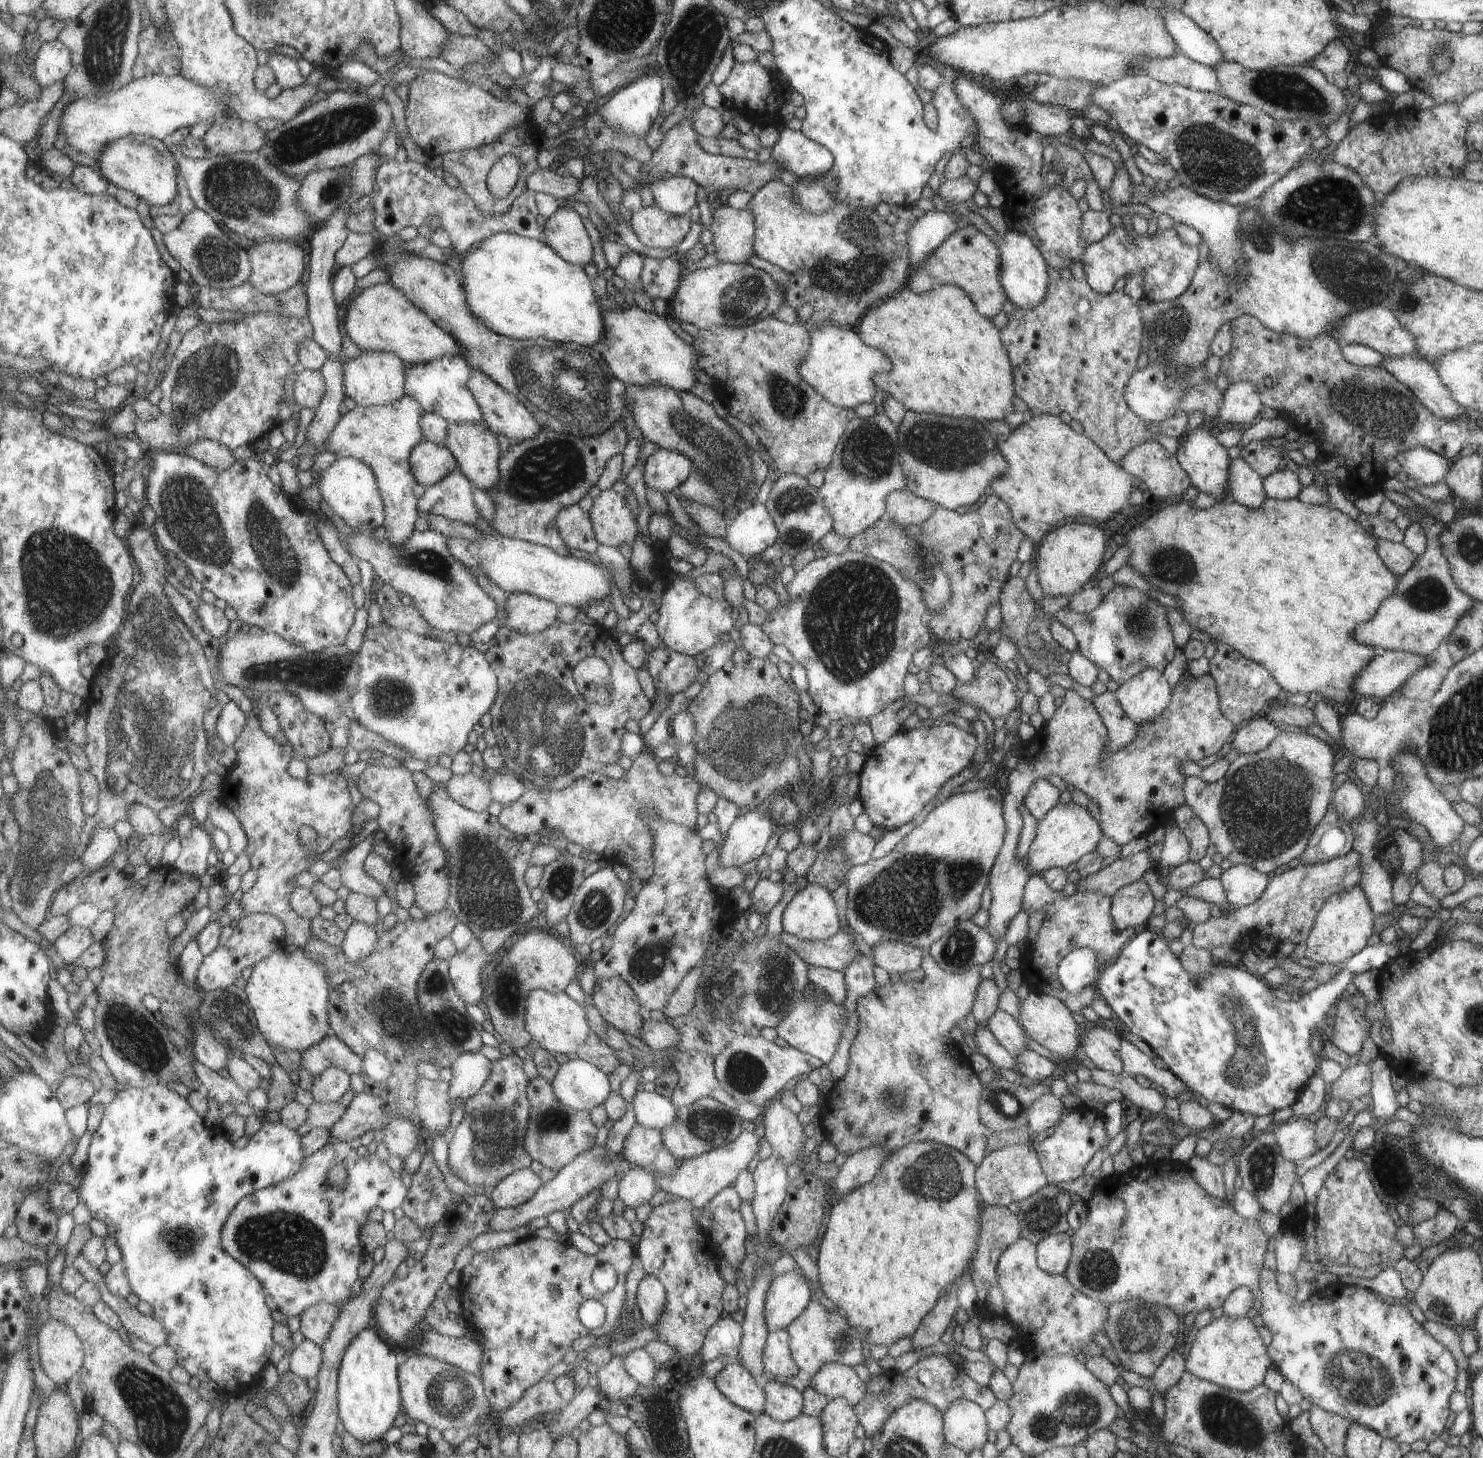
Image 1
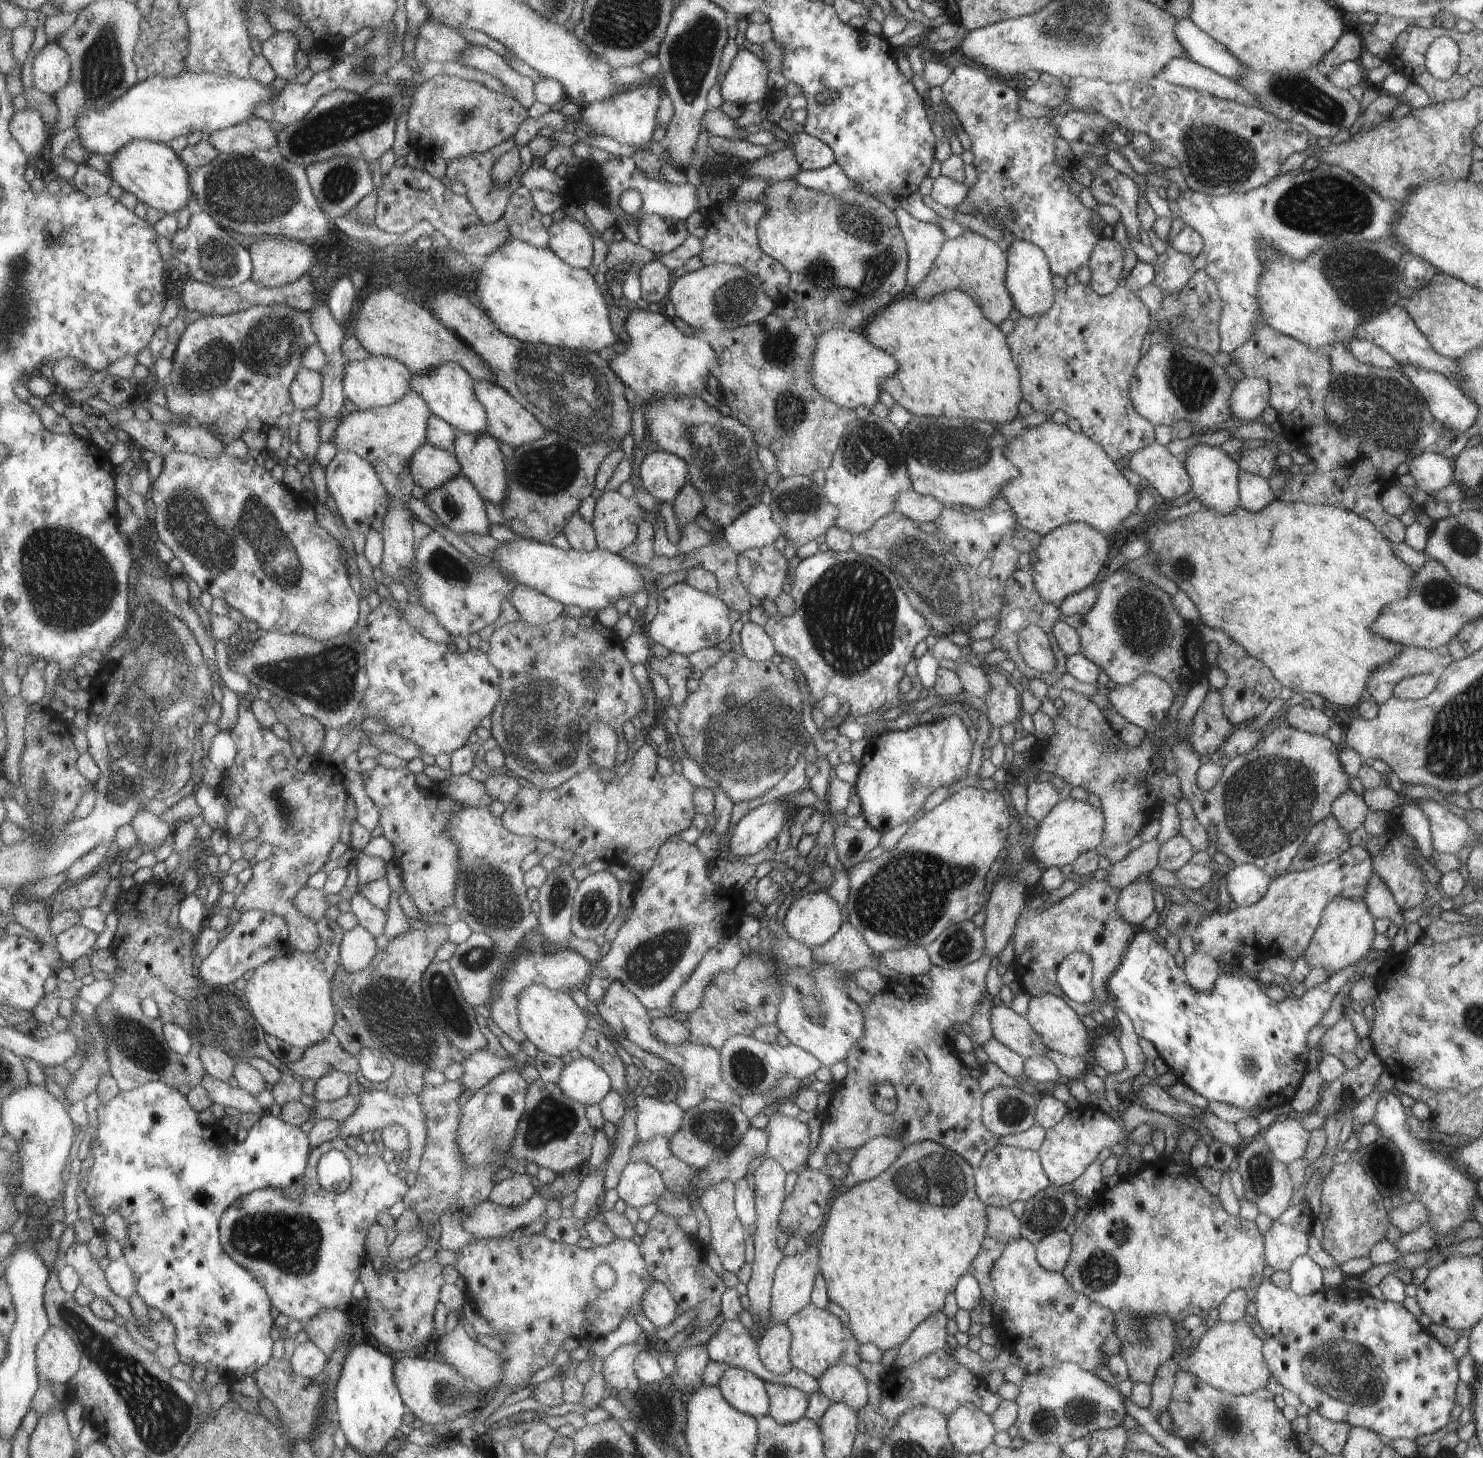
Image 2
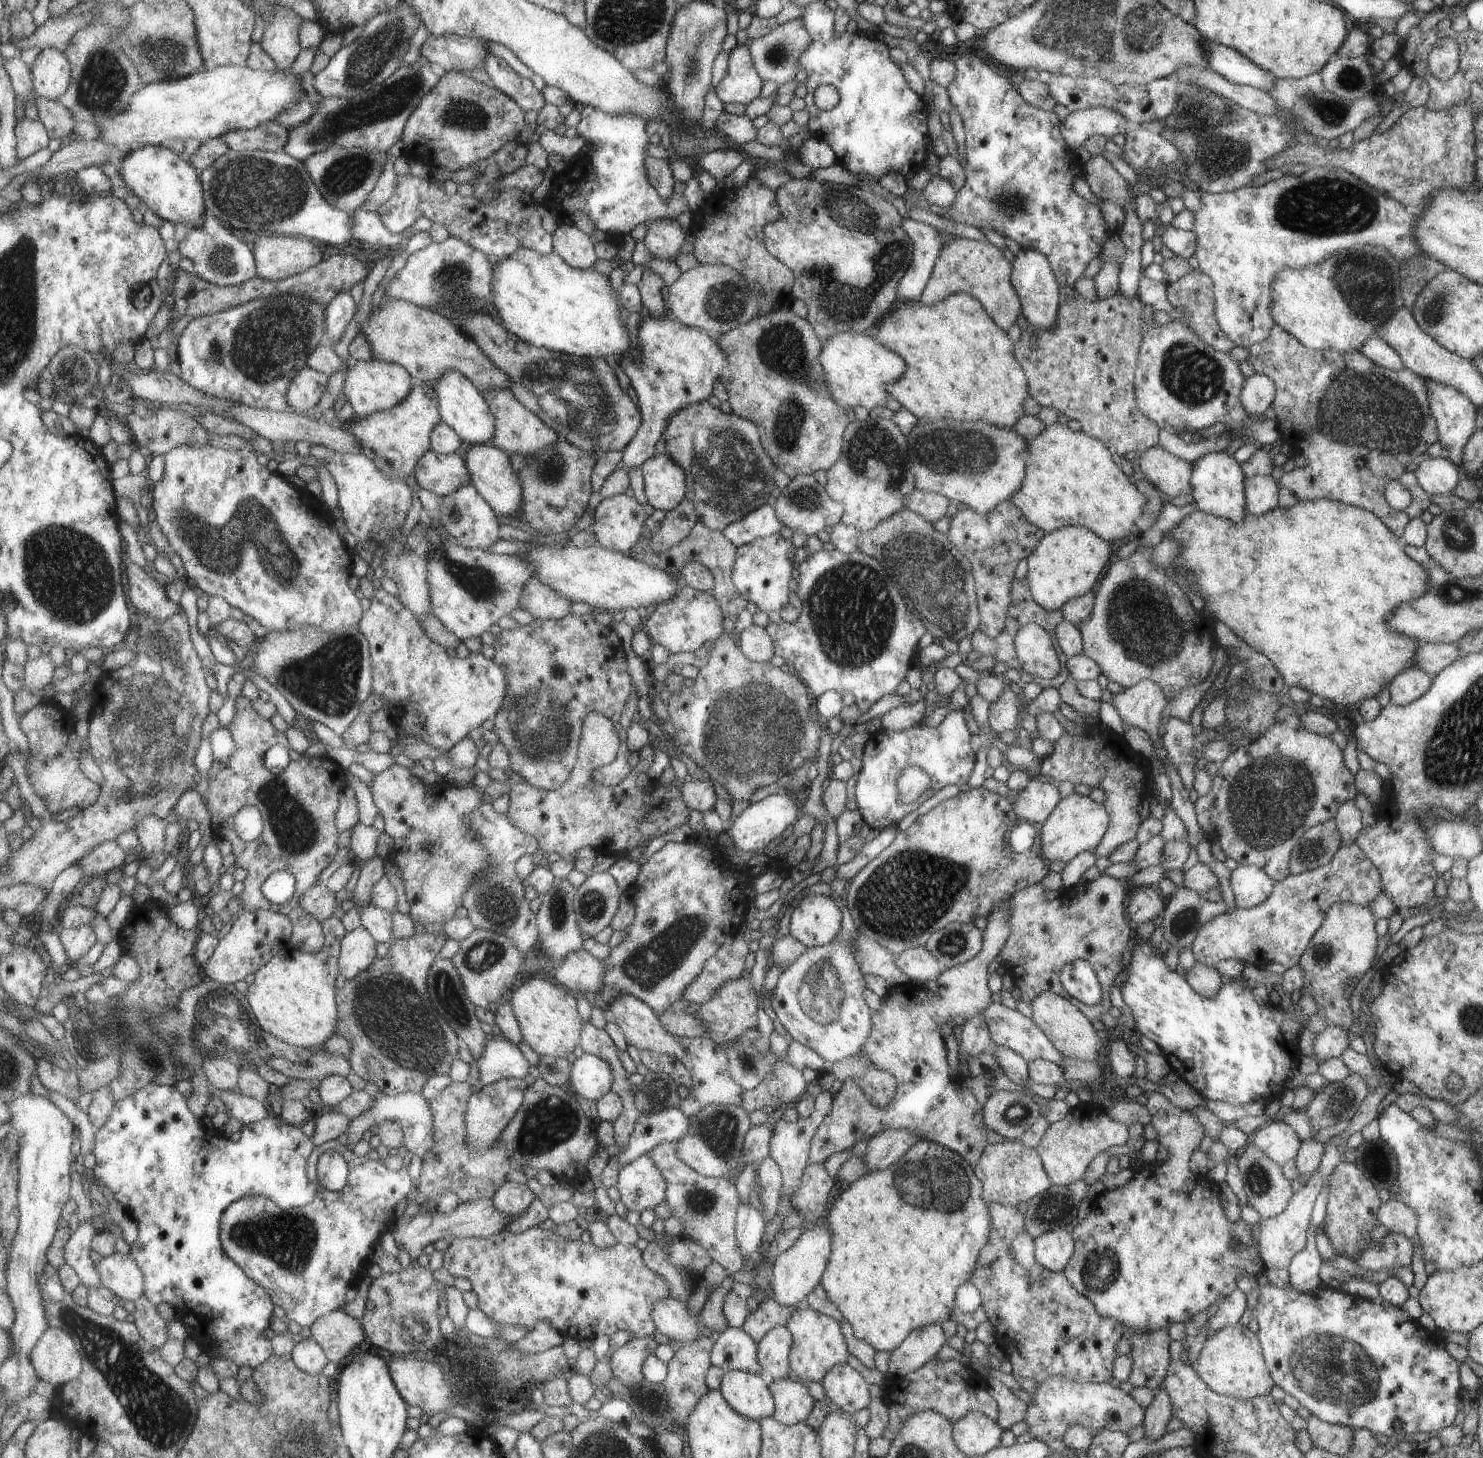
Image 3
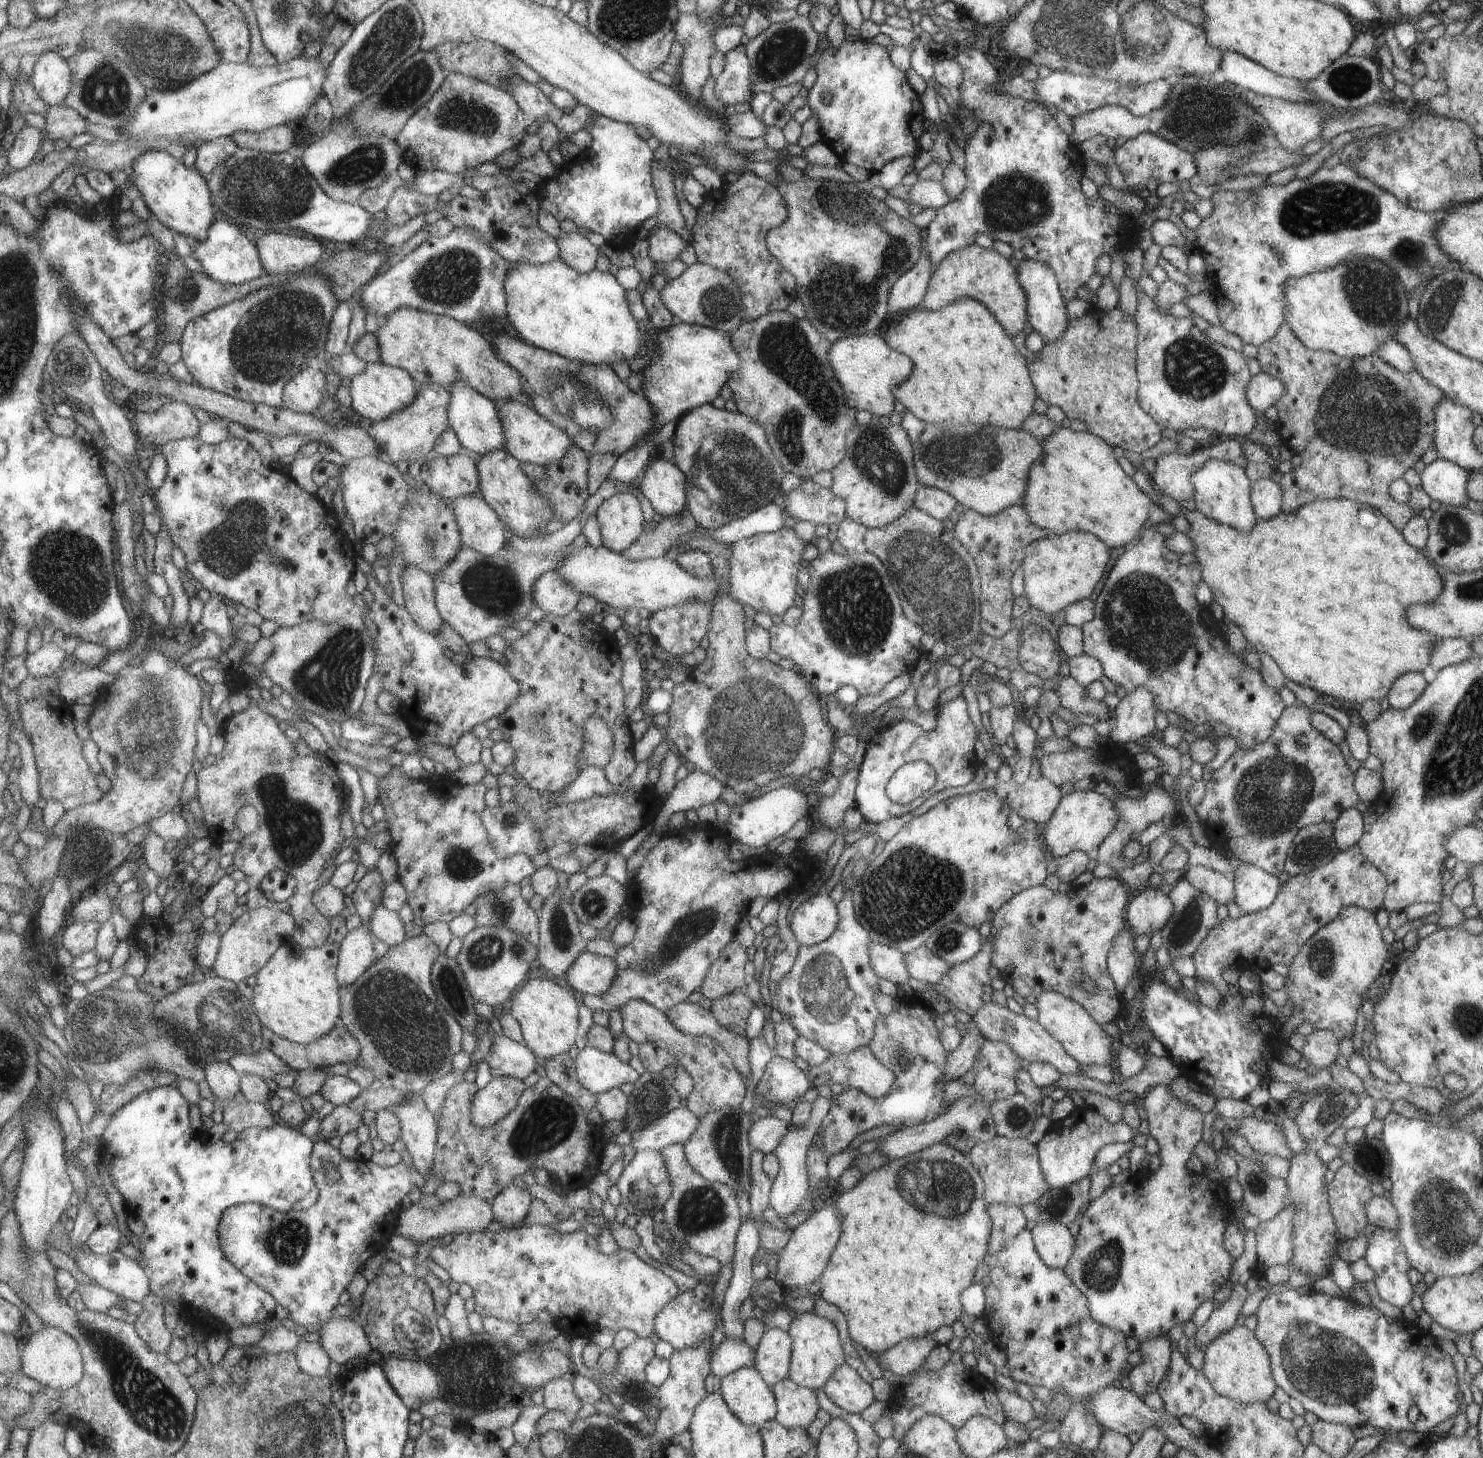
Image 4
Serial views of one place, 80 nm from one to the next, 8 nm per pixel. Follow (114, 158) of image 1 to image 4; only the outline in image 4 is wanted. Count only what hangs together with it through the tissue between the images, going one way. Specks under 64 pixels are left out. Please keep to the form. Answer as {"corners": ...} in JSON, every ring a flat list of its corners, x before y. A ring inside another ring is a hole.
{"corners":[[150,150,139,155,133,163,132,170,136,176,134,184,146,200,147,208,157,216,163,225,173,230,174,234,189,235,190,237,195,237,198,241,205,240,208,237,209,229,219,217,214,209,212,192,210,188,207,188,207,182,202,172,199,172,195,166,185,166,182,160,167,151,161,150]]}

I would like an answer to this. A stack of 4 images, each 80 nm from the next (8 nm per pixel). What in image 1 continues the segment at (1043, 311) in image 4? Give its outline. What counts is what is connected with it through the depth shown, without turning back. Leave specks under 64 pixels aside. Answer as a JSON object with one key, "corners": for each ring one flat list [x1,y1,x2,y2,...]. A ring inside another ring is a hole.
{"corners":[[1005,231,1002,235,997,234,995,240,1000,253,999,282,1004,288,1007,298,1016,307,1022,309,1030,309,1043,303,1047,296,1047,266,1041,258,1040,250,1035,248,1027,235,1017,231]]}

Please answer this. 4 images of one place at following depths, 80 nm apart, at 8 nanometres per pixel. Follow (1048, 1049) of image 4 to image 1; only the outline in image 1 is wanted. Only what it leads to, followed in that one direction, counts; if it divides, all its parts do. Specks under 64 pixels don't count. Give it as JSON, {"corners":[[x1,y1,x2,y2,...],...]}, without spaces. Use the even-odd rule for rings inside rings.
{"corners":[[997,1008,986,1022,986,1027,991,1031,994,1039,1012,1057,1016,1057,1026,1049,1024,1028,1018,1026,1017,1021,1018,1018]]}

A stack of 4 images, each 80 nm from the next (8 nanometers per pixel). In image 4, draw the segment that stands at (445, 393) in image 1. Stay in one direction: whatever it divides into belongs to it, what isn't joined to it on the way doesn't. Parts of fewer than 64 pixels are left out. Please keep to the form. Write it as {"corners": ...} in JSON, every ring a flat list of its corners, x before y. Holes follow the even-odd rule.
{"corners":[[455,382,449,388,449,392,453,396,453,400,449,404,449,420,451,420,451,427,457,432,463,450,477,458,497,452,497,450,505,450,507,436,503,420,497,410,497,404,489,398,485,398,467,382]]}

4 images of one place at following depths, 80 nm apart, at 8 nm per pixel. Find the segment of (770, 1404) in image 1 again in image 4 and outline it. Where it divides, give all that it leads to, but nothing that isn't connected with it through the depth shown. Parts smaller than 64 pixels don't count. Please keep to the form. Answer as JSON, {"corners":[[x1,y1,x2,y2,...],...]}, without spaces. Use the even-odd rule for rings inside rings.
{"corners":[[779,1380,771,1387,776,1400,776,1416,774,1420,784,1428,804,1428,815,1419,820,1411,816,1393,789,1380]]}

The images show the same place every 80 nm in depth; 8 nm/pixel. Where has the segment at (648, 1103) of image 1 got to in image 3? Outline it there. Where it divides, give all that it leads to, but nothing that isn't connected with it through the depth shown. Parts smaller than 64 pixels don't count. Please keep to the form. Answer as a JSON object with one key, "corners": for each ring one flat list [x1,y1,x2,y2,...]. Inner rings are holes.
{"corners":[[678,1106,655,1110,651,1114,640,1116,637,1127,633,1130,627,1151,619,1153,619,1172,623,1167,634,1162,639,1156,653,1150,661,1142,675,1142,687,1132,689,1117]]}

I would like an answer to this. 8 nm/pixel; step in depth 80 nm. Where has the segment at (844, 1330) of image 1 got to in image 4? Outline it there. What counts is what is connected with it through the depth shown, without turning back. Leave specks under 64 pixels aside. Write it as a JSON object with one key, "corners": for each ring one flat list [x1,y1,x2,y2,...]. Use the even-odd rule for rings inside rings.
{"corners":[[813,1311,793,1316,789,1326,789,1337,792,1338,792,1363,789,1364,789,1380,797,1385,819,1390,829,1380,833,1372,843,1365,841,1340,835,1326,827,1318,817,1316]]}

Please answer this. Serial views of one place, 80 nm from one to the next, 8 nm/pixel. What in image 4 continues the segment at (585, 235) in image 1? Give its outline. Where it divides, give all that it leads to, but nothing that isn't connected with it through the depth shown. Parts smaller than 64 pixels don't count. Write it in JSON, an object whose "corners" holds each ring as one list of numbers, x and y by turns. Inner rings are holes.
{"corners":[[561,232,559,242,560,258,581,274,593,272,602,256,599,248,583,234,577,232]]}

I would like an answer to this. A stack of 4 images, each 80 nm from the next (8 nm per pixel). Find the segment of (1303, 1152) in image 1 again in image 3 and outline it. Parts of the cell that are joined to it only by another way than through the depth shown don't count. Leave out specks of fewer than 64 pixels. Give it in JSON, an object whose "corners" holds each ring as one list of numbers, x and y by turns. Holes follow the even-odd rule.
{"corners":[[1278,1117,1253,1130,1248,1136,1248,1143,1257,1146,1259,1152,1264,1152,1267,1158,1282,1165,1296,1158,1301,1140,1290,1125]]}

